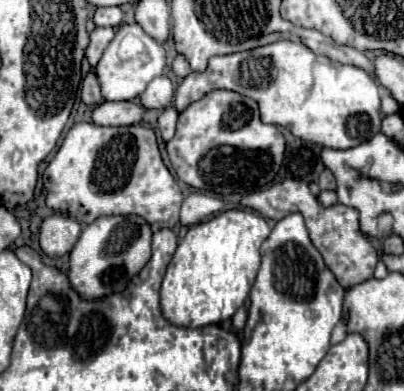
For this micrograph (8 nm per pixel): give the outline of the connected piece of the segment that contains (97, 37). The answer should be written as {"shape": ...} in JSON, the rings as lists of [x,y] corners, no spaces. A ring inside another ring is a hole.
{"shape":[[[95,28],[95,30],[91,32],[91,36],[89,36],[89,46],[87,46],[87,50],[85,50],[85,56],[87,56],[87,60],[89,60],[89,64],[91,64],[93,68],[97,66],[103,50],[105,50],[107,44],[113,40],[113,36],[115,36],[115,30],[113,30],[113,28]]]}

